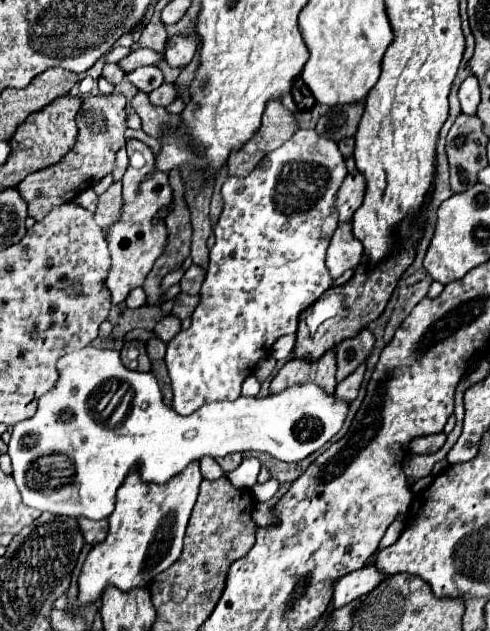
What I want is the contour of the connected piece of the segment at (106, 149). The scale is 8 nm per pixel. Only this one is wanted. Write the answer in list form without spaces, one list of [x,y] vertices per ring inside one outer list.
[[[109,94],[109,96],[87,96],[77,112],[77,142],[75,146],[53,166],[37,170],[29,174],[23,182],[19,182],[17,190],[27,202],[27,212],[35,220],[43,220],[51,208],[71,202],[77,194],[97,184],[103,176],[107,176],[115,166],[115,154],[125,146],[123,132],[127,130],[127,112],[125,112],[125,96]]]

